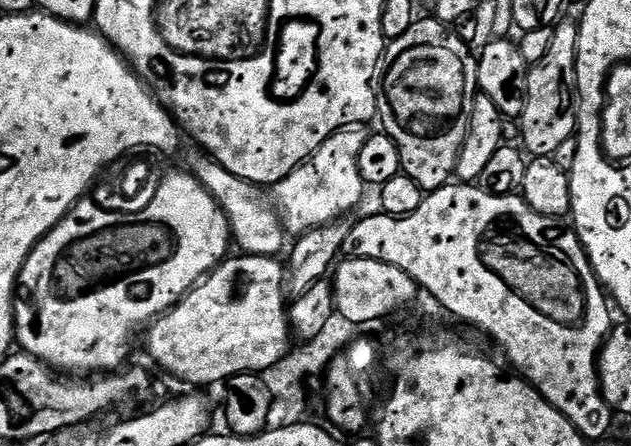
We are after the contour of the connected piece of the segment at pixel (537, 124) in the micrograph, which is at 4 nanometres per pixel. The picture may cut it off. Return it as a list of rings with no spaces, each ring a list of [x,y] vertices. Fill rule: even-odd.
[[[563,22],[554,24],[549,53],[545,53],[541,61],[530,64],[527,73],[525,109],[517,120],[517,126],[523,130],[523,147],[531,157],[551,157],[575,133],[575,62],[579,28],[574,22]]]

